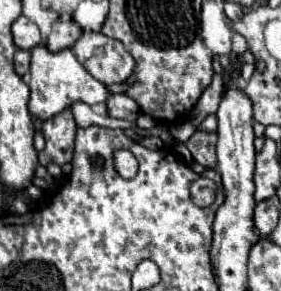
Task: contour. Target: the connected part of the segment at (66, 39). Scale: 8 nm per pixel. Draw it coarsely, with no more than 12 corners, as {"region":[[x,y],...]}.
{"region":[[57,18],[49,48],[71,48],[81,36],[73,20]]}

